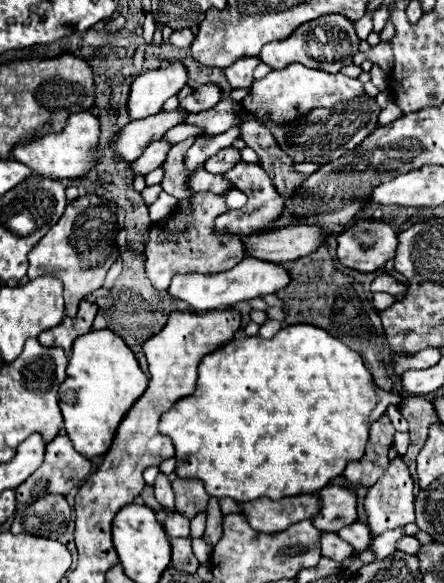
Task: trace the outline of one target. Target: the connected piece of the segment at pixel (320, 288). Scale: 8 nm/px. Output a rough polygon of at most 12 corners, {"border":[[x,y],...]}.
{"border":[[328,245],[284,263],[286,325],[322,327],[394,389],[378,313]]}

